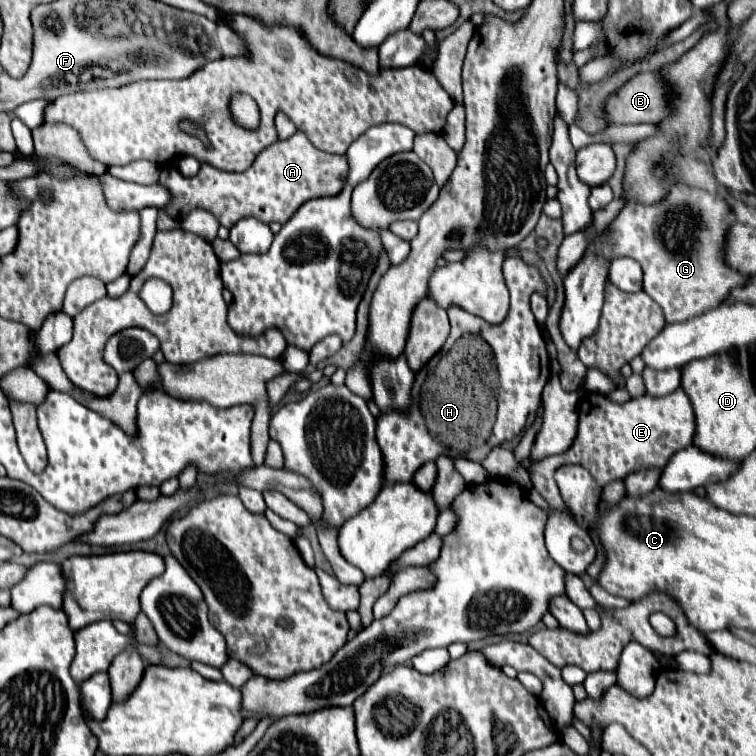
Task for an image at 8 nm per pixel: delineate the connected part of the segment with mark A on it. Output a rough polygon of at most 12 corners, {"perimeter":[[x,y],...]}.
{"perimeter":[[297,131],[231,173],[159,175],[175,219],[205,209],[231,229],[243,217],[285,223],[331,197],[349,173]]}

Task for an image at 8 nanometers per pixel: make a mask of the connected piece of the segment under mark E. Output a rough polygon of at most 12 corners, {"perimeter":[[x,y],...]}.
{"perimeter":[[679,387],[623,405],[589,393],[579,433],[531,467],[533,489],[565,509],[561,465],[599,487],[665,467],[693,443],[695,415]]}

